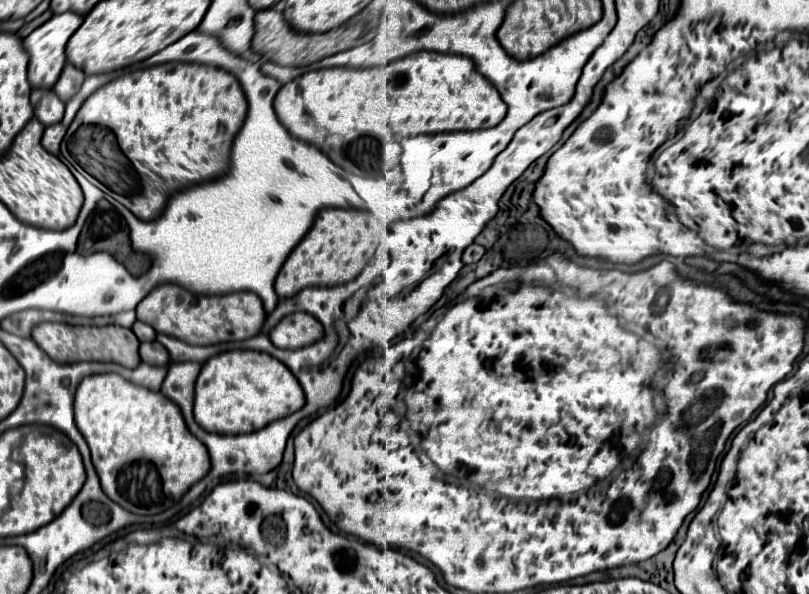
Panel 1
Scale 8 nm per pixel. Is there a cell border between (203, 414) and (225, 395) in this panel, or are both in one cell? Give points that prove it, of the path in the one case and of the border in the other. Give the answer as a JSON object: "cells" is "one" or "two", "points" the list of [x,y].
{"cells":"one","points":[[217,407]]}

